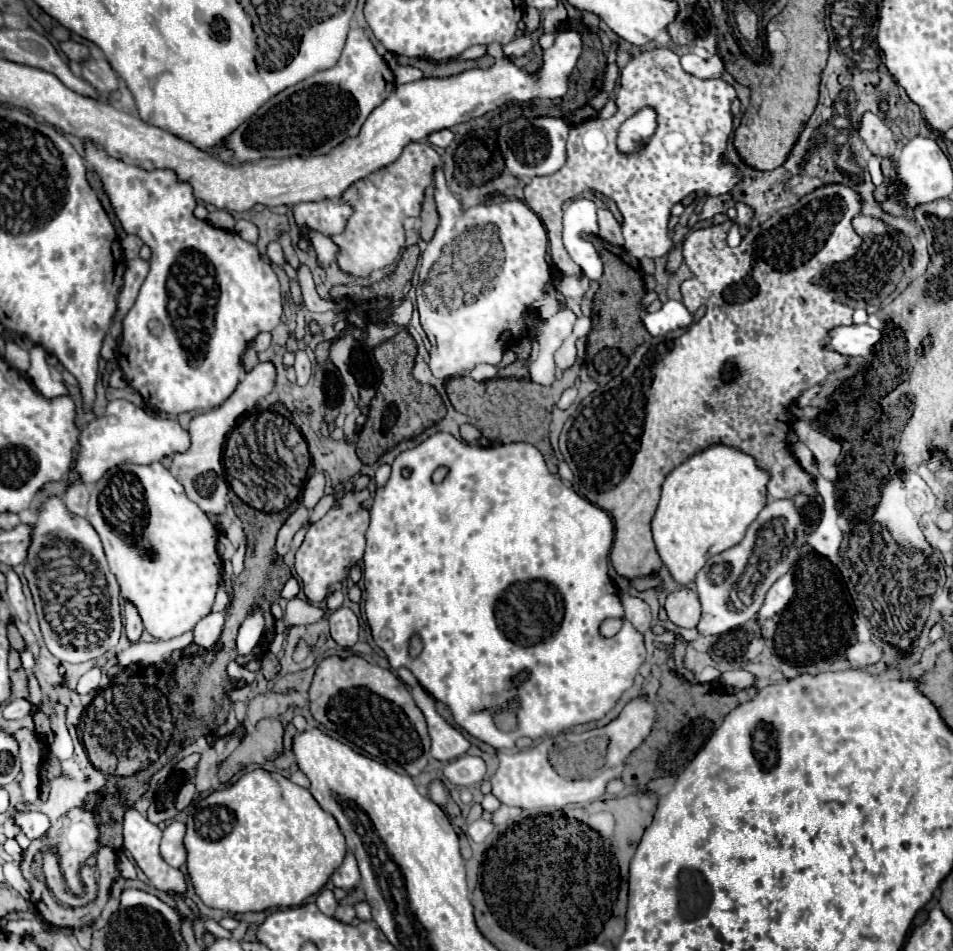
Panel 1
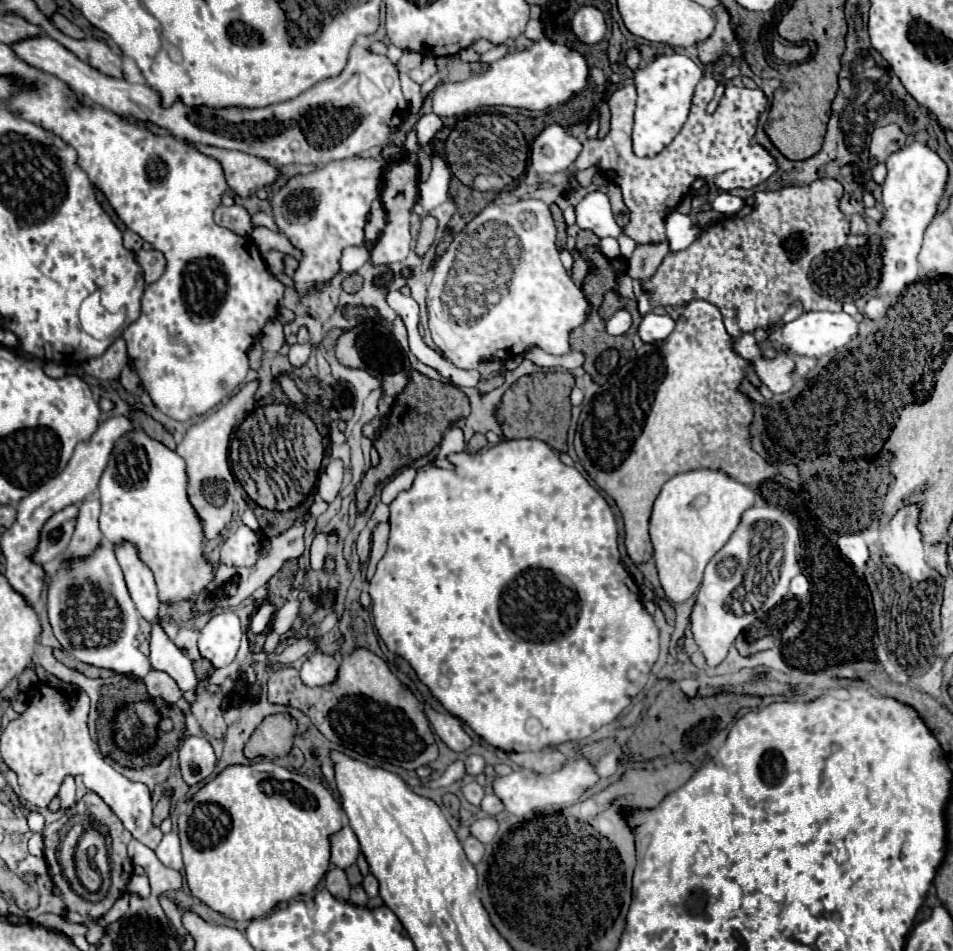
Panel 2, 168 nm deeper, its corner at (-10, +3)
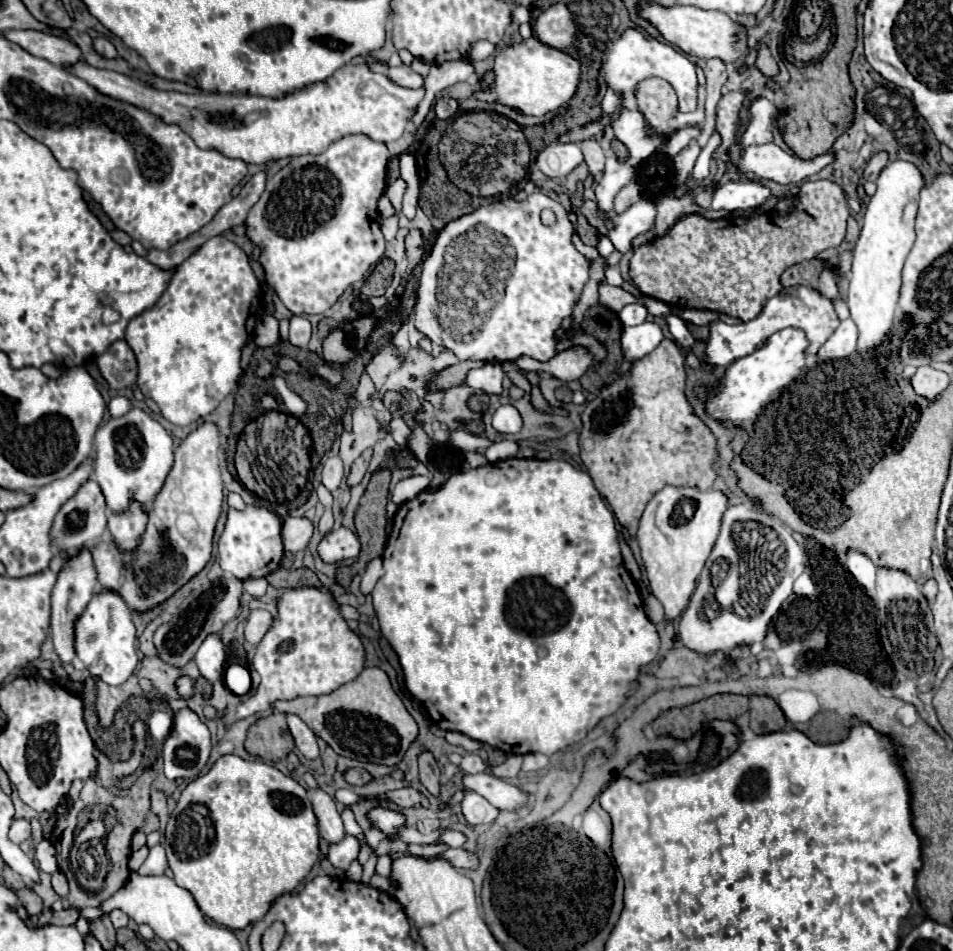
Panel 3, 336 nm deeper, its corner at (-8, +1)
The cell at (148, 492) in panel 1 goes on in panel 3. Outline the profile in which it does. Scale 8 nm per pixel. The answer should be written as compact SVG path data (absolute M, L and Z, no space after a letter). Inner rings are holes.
M133 407L127 415L109 419L97 429L95 435L95 461L93 475L103 489L107 507L115 513L129 507L131 501L143 501L145 509L151 507L153 497L163 487L163 481L173 465L173 439L143 409Z

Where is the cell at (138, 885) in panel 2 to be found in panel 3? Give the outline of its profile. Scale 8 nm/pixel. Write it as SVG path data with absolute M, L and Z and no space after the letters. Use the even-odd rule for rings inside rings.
M155 845L149 851L149 857L145 859L145 863L139 867L139 875L161 875L167 869L167 857L165 857L165 849L161 845Z

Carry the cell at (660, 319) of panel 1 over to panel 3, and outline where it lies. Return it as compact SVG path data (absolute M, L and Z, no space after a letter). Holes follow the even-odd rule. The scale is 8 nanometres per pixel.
M645 321L641 325L625 327L621 333L623 357L625 357L625 361L633 363L633 361L645 357L647 353L651 353L661 341L663 341L661 327L653 321Z

